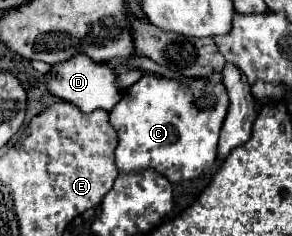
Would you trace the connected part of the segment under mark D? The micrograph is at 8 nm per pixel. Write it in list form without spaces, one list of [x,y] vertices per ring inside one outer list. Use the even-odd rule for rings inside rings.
[[[77,53],[67,63],[55,63],[45,77],[45,85],[53,97],[75,105],[83,113],[91,113],[95,109],[111,111],[121,101],[123,95],[121,95],[121,89],[117,87],[115,79],[117,79],[117,73],[109,63],[97,63],[97,61],[91,61],[83,53]]]

